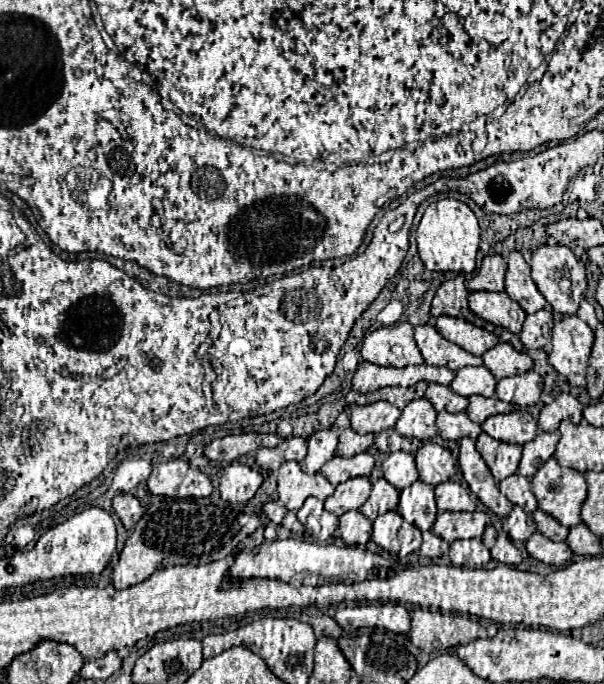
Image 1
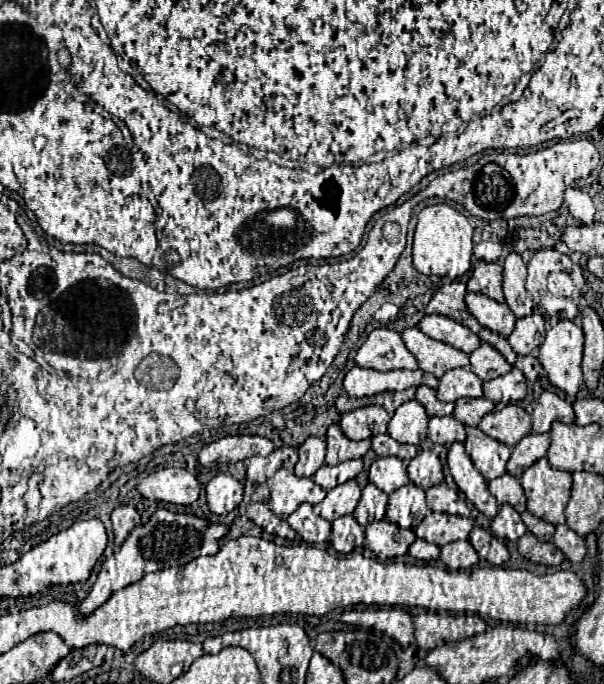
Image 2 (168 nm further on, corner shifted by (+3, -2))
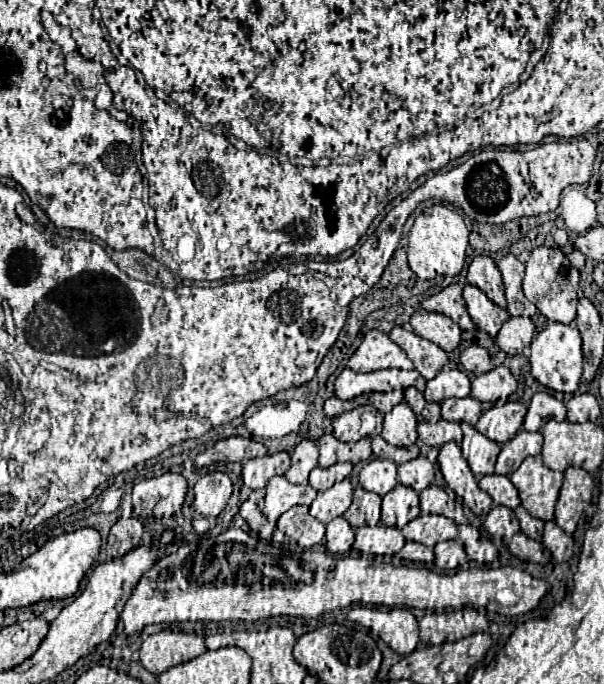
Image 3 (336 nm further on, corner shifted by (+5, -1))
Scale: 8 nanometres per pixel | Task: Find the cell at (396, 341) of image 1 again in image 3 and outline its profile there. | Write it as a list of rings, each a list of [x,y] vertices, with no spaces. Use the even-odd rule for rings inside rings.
[[[372,329],[370,333],[364,335],[360,347],[350,357],[348,367],[366,373],[366,371],[388,369],[388,367],[414,369],[414,363],[394,341],[390,341],[388,333]]]

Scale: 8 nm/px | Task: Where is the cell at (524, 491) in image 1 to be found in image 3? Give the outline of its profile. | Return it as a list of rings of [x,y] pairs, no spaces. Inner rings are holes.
[[[484,475],[480,479],[480,489],[484,489],[496,505],[504,505],[508,509],[516,509],[520,505],[518,489],[512,485],[512,481],[506,475]]]

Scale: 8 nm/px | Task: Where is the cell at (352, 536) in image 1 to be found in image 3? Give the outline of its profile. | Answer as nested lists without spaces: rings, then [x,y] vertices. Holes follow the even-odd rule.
[[[336,517],[326,525],[326,549],[334,555],[344,555],[354,543],[354,529],[344,517]]]

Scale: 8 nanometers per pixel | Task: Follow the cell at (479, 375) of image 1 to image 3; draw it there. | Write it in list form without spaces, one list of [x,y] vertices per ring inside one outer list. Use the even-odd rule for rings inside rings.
[[[444,367],[434,379],[426,383],[424,397],[426,401],[444,401],[450,397],[468,397],[470,395],[470,377],[460,369]]]

